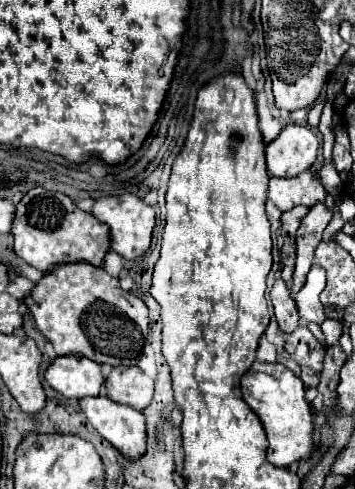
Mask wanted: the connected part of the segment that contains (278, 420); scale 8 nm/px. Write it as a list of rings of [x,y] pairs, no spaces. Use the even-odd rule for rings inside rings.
[[[253,363],[241,379],[241,391],[245,403],[259,415],[267,433],[269,451],[267,459],[275,467],[289,467],[291,463],[309,457],[315,449],[313,409],[305,399],[303,381],[281,363]]]

